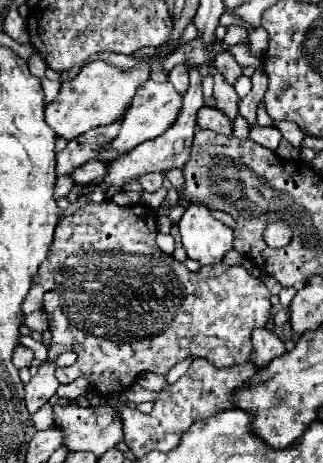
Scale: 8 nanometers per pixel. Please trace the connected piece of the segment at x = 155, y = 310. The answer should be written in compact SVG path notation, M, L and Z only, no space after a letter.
M114 201L86 203L72 215L60 215L46 261L42 261L38 275L34 275L34 283L44 287L44 311L52 333L48 359L56 361L64 351L78 355L74 365L56 369L60 383L72 383L84 377L96 393L114 397L126 391L140 373L166 375L176 363L190 357L206 359L220 369L250 359L252 331L266 327L272 317L266 285L242 265L216 263L214 267L200 267L200 271L192 273L184 263L158 249L154 241L156 233L156 213L142 203L122 207Z

